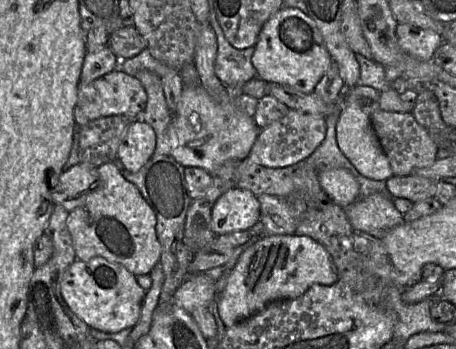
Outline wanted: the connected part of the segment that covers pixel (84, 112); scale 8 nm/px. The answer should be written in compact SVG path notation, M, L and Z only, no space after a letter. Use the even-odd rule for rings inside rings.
M113 70L89 84L79 84L77 102L74 107L75 122L78 126L83 126L102 117L117 115L141 119L146 102L146 91L137 78L125 72Z

